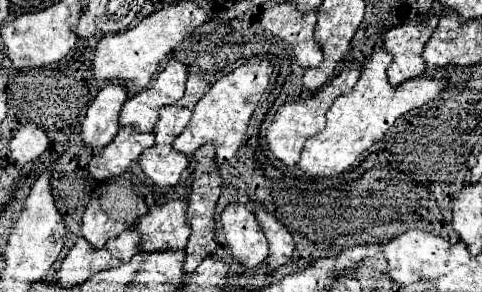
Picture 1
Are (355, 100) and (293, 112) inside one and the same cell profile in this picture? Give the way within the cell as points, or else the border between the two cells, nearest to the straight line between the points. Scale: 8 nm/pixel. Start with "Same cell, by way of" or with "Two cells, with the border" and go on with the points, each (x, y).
Two cells, with the border (310, 137), (317, 135), (325, 127), (327, 121), (326, 113), (334, 104), (334, 101), (338, 97), (349, 93), (358, 82), (361, 74)

